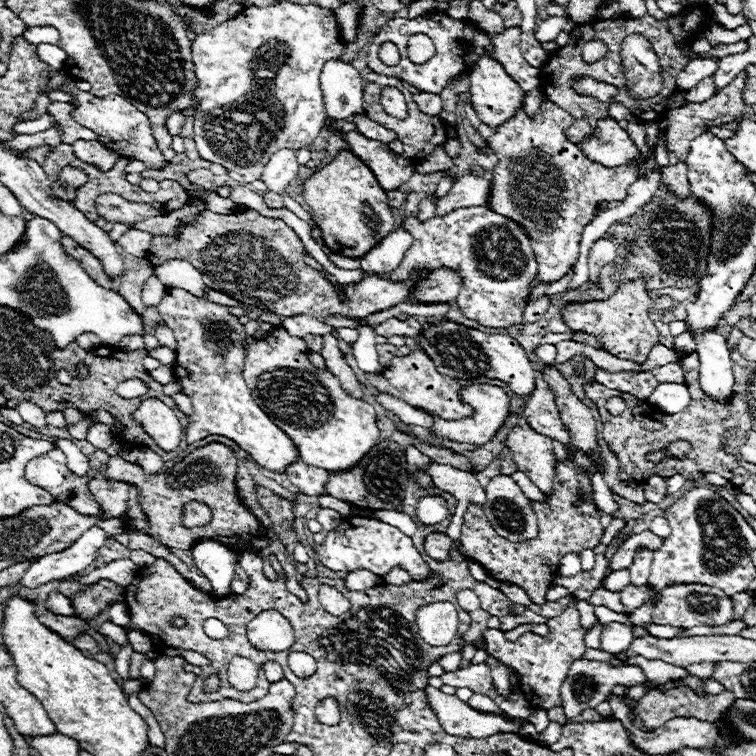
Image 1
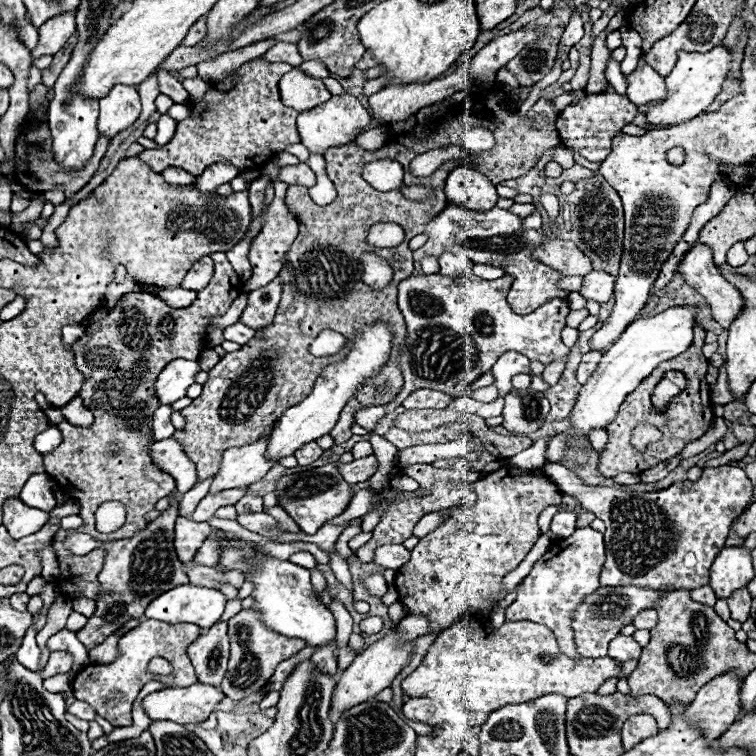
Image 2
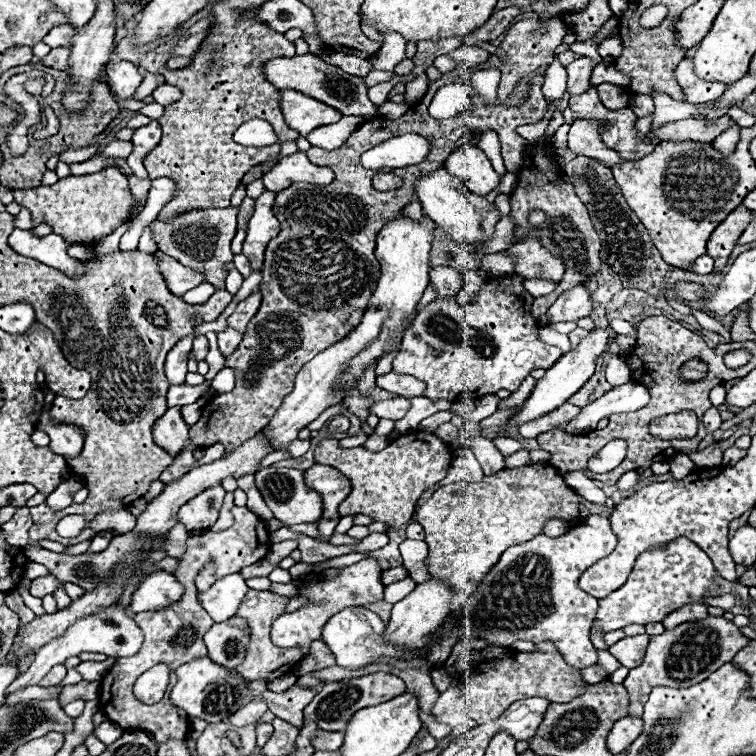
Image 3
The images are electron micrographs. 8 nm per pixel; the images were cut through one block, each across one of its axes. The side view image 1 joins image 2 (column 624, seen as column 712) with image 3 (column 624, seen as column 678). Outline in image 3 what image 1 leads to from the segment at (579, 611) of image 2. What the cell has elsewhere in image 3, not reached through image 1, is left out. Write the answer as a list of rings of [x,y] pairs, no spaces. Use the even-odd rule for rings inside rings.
[[[678,538],[662,550],[644,552],[638,556],[632,574],[620,590],[608,594],[608,598],[598,600],[596,624],[606,634],[620,630],[628,624],[650,624],[662,622],[670,612],[686,606],[690,602],[704,602],[702,592],[712,590],[716,594],[734,593],[739,590],[739,597],[749,606],[749,588],[738,582],[728,582],[720,578],[712,566],[712,560],[688,538]]]

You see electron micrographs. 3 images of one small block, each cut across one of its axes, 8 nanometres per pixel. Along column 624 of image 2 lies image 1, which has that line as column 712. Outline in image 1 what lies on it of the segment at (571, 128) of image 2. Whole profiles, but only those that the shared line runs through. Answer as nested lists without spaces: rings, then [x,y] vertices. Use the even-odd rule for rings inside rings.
[[[742,72],[736,80],[732,80],[724,90],[720,90],[720,94],[708,98],[708,102],[700,102],[696,106],[682,106],[682,108],[674,108],[668,112],[668,150],[674,152],[678,156],[678,160],[684,162],[684,158],[690,152],[690,142],[704,134],[704,130],[708,126],[720,126],[726,122],[736,122],[742,118],[744,114],[744,100],[742,100],[742,90],[746,84],[746,74]]]

